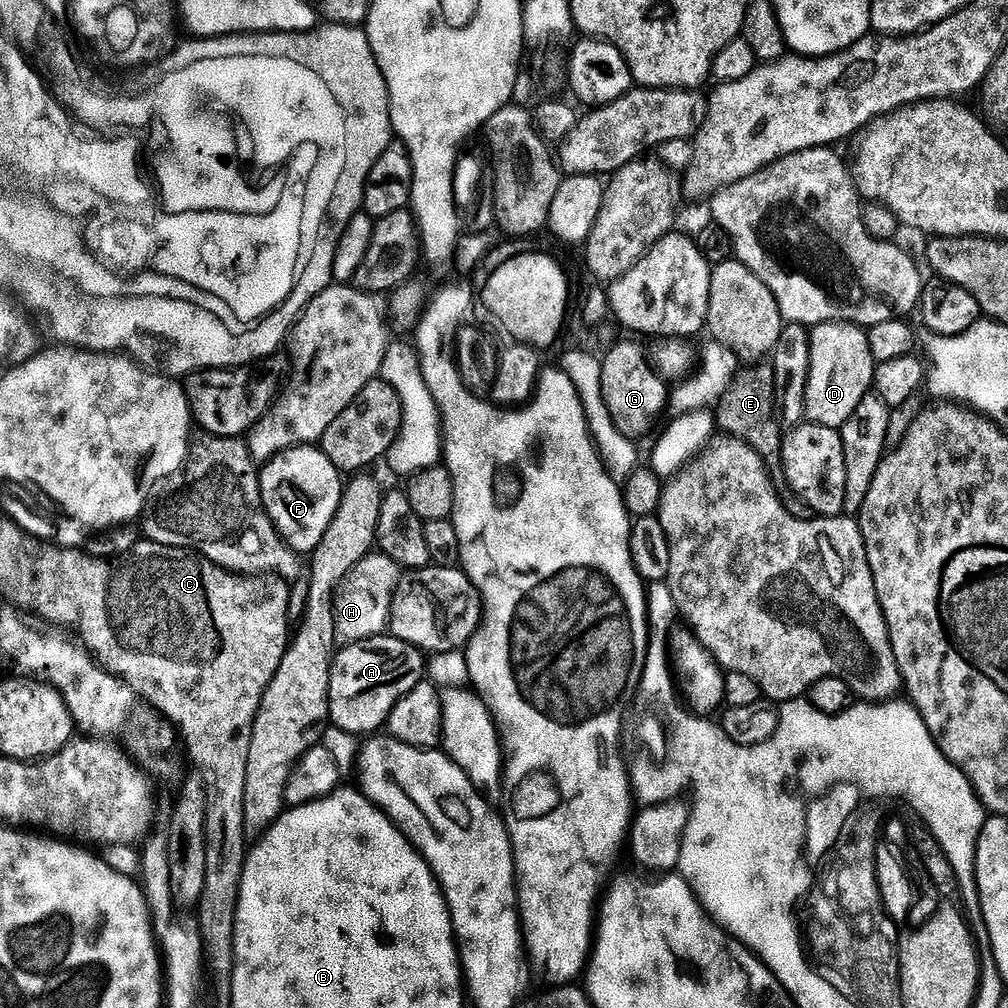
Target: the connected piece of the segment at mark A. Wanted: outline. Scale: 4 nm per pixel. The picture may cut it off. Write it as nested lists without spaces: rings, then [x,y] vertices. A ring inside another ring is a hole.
[[[381,634],[354,641],[338,651],[332,661],[328,687],[331,723],[336,723],[344,732],[379,733],[387,725],[388,716],[399,700],[425,679],[426,656],[416,648],[415,643]]]

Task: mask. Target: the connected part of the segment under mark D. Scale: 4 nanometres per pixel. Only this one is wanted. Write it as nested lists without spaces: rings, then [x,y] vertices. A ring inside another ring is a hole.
[[[831,320],[810,332],[810,370],[804,395],[804,415],[811,423],[839,430],[858,410],[858,402],[874,388],[877,362],[870,354],[867,331],[859,324]]]

